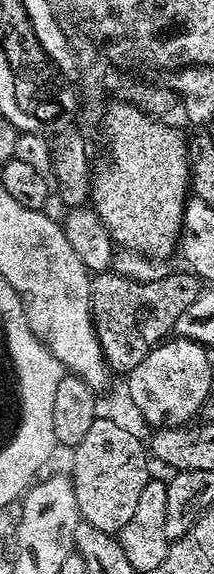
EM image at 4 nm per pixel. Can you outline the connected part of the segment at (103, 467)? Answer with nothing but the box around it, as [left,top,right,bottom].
[72,418,152,533]

